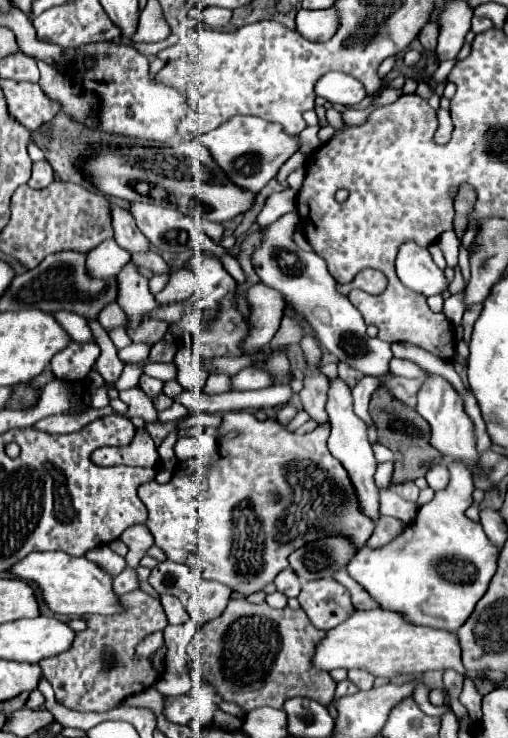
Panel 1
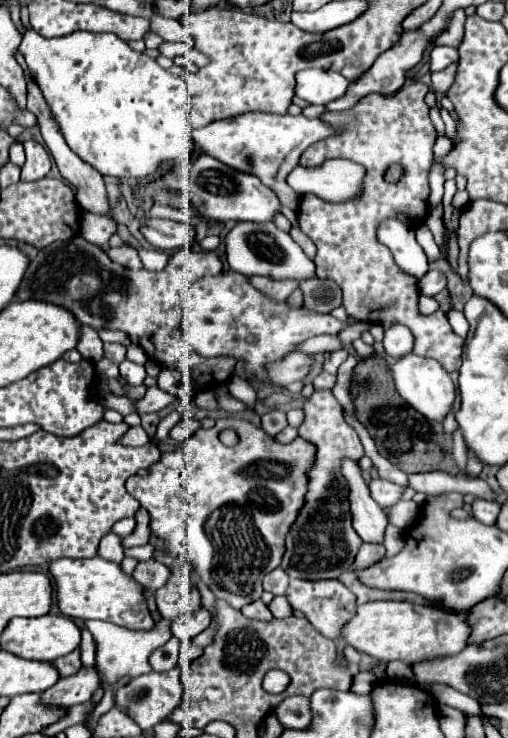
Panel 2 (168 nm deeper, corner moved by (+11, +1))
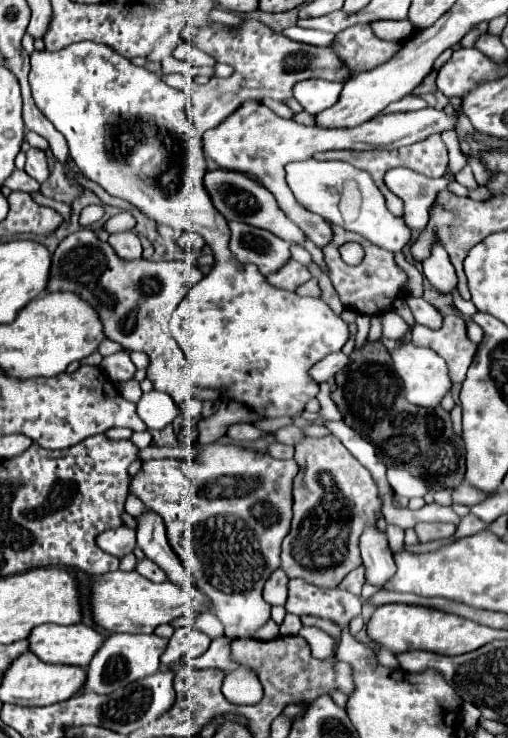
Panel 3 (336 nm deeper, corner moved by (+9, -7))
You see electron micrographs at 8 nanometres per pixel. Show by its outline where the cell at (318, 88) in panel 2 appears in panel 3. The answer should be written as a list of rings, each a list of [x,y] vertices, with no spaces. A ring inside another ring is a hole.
[[[306,79],[294,85],[294,99],[302,105],[304,111],[316,115],[332,107],[342,91],[342,83],[324,81],[324,79]]]

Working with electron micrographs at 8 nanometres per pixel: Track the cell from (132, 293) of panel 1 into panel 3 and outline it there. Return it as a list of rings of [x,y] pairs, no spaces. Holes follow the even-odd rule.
[[[122,231],[122,233],[110,233],[108,243],[114,247],[114,251],[122,259],[138,259],[142,255],[140,239],[134,231]]]

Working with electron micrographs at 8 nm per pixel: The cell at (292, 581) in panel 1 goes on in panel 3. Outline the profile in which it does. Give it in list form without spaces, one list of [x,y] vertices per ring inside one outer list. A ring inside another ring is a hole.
[[[276,569],[264,585],[264,599],[270,605],[284,605],[288,597],[288,577],[282,569]]]

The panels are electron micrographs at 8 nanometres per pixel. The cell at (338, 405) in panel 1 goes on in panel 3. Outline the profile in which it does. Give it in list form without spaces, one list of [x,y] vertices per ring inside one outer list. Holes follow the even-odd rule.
[[[370,527],[360,537],[360,551],[362,551],[362,565],[366,569],[366,583],[384,589],[386,581],[394,577],[396,565],[394,555],[388,547],[388,539],[376,527]]]

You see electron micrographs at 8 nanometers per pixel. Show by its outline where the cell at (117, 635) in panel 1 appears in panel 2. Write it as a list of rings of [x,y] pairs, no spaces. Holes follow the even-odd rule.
[[[80,647],[74,649],[70,655],[66,657],[60,657],[60,661],[52,661],[52,665],[56,665],[58,673],[60,673],[60,679],[64,677],[70,677],[70,675],[76,675],[82,667],[82,661],[80,661]]]

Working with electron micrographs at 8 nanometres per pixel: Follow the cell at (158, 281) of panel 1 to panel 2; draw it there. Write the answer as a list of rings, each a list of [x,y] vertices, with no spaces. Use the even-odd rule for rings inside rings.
[[[140,249],[140,259],[144,263],[146,269],[152,269],[152,271],[160,271],[168,265],[168,259],[170,255],[166,255],[164,251],[158,251],[158,249]]]

